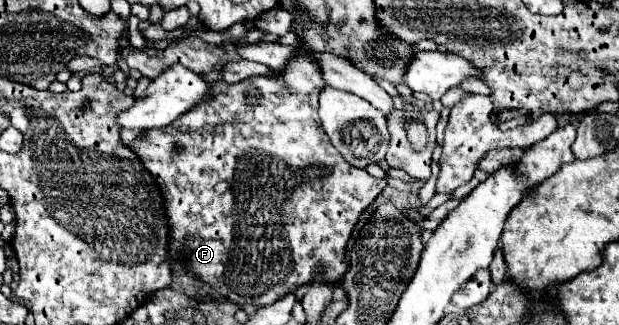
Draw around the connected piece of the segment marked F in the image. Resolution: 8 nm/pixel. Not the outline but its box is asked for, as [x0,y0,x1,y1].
[127,55,387,309]

